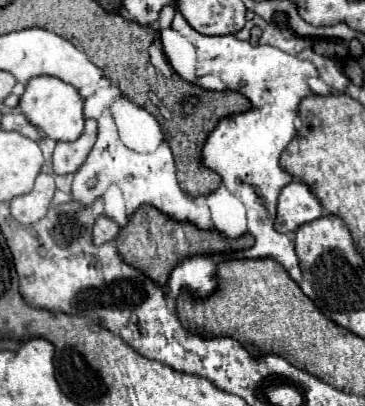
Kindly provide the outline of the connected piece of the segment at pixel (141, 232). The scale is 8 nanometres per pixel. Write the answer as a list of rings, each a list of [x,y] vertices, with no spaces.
[[[142,205],[128,221],[126,227],[120,229],[116,237],[116,247],[120,257],[140,269],[146,277],[150,277],[158,287],[164,287],[168,283],[168,277],[172,269],[184,261],[186,257],[192,255],[212,255],[212,253],[228,253],[228,251],[238,251],[238,249],[248,249],[252,247],[254,239],[252,235],[242,235],[236,239],[224,237],[218,231],[202,231],[190,223],[176,223],[168,219],[164,213],[160,213],[152,205]]]

